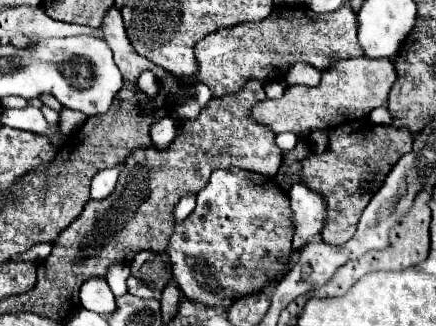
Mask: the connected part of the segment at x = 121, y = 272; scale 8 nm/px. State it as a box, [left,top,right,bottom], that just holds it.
[107,263,131,297]

